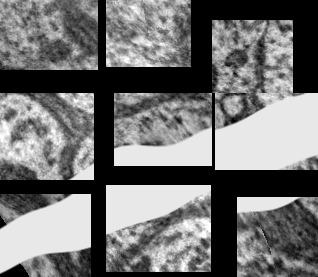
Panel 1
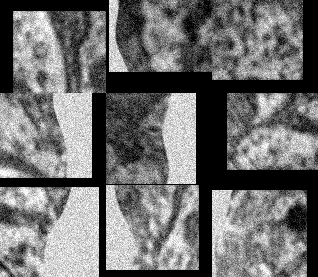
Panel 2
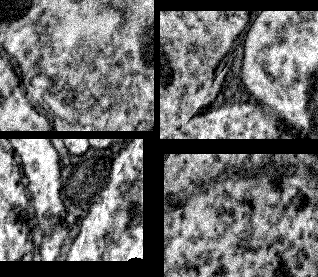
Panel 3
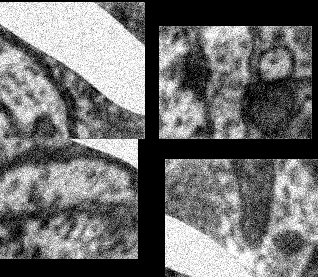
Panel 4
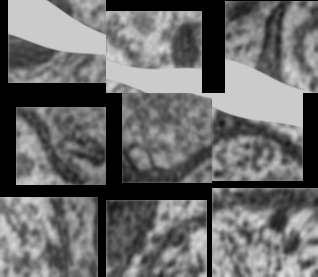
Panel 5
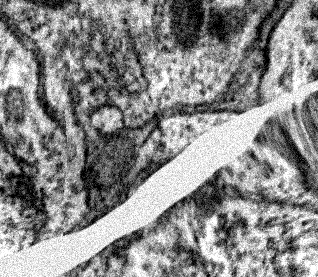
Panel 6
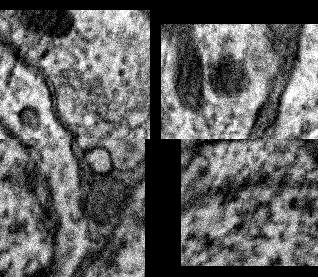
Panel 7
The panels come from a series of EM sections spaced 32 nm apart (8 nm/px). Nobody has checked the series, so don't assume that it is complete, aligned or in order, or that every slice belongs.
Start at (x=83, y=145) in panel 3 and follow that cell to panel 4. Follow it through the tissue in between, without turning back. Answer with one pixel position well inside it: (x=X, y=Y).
(x=275, y=66)

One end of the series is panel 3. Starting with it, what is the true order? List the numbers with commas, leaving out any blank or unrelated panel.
3, 5, 1, 7, 6, 2, 4

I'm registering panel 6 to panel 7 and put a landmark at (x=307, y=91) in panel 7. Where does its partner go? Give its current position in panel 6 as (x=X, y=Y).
(x=299, y=27)

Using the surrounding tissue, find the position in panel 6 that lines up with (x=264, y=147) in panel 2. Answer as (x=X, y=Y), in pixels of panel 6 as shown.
(x=272, y=174)

